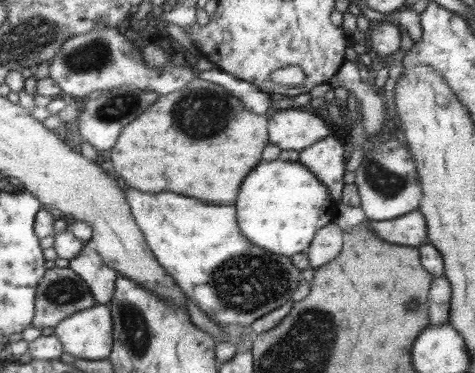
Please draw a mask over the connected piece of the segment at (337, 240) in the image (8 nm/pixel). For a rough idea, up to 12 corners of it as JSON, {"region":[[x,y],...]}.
{"region":[[335,223],[316,233],[305,251],[311,268],[339,255],[345,232]]}

